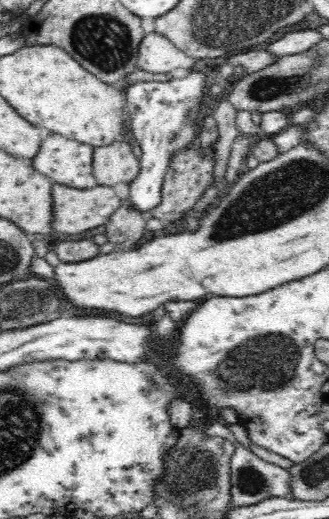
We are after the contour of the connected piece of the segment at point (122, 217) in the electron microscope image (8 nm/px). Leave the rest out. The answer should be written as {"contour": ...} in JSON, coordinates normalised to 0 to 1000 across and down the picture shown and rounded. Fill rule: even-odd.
{"contour":[[[371,389],[316,435],[316,451],[334,468],[356,470],[353,482],[389,482],[438,455],[438,439],[456,418],[456,410],[407,405],[392,391]]]}

